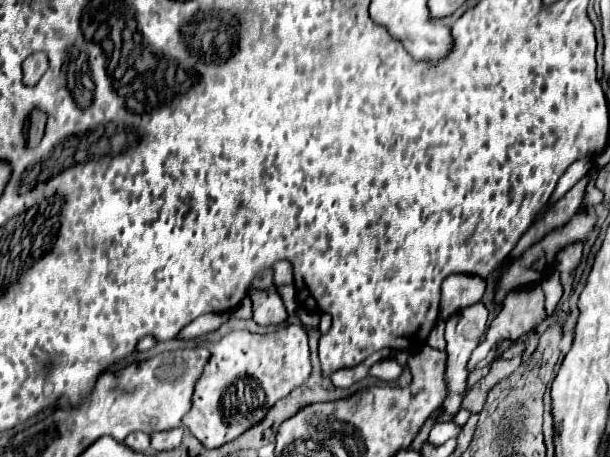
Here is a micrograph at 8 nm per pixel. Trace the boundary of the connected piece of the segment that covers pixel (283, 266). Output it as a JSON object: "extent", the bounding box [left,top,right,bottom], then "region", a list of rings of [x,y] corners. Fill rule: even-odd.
{"extent":[274,261,294,285],"region":[[[278,261],[274,267],[274,283],[276,285],[294,285],[294,273],[290,261]]]}

